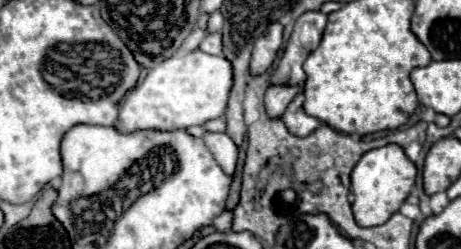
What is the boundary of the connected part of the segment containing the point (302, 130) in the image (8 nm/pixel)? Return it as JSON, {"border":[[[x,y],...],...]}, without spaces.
{"border":[[[298,93],[292,99],[292,103],[286,107],[284,115],[282,115],[282,121],[286,123],[286,127],[290,129],[290,133],[294,133],[298,137],[306,137],[308,133],[312,133],[320,125],[318,119],[314,119],[314,117],[310,117],[310,115],[304,113],[302,101],[304,101],[304,95]]]}

